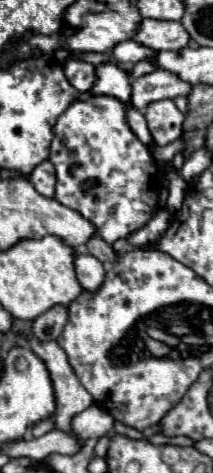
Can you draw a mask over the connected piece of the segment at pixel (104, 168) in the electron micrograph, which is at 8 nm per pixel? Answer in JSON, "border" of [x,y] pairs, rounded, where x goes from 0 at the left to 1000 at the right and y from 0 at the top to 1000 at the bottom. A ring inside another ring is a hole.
{"border":[[[418,201],[333,218],[258,264],[230,332],[268,370],[258,421],[427,467],[455,497],[512,518],[690,476],[728,450],[756,387],[746,353],[700,311],[596,264],[587,235],[559,209],[502,201]]]}

